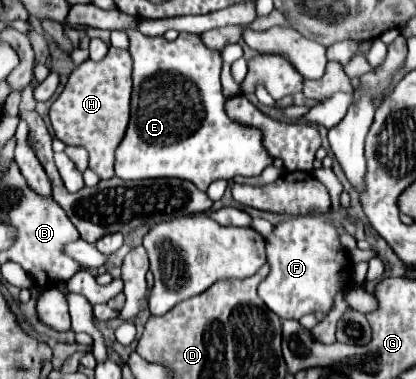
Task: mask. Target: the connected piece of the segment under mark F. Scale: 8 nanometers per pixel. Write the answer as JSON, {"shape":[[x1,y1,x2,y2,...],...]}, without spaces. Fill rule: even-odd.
{"shape":[[312,212,278,224,266,238,266,254,270,274,260,282,258,296,280,318,300,320,304,314,326,314,332,308,336,292,346,286,346,252,336,228,324,214]]}

